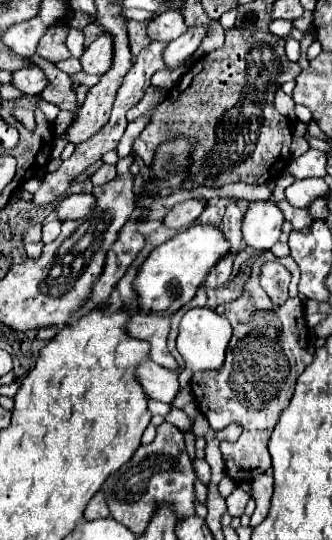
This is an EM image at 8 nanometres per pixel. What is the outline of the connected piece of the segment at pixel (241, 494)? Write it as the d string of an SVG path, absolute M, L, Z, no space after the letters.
M236 487L236 489L232 491L232 495L226 499L228 513L230 513L232 517L242 517L242 513L244 513L244 507L246 507L248 499L250 499L250 495L248 495L244 489Z

